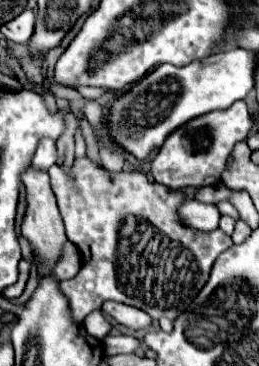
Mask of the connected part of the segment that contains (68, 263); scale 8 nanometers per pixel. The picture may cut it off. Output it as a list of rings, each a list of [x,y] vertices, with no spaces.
[[[70,241],[64,245],[64,252],[56,264],[54,274],[59,281],[71,279],[80,270],[80,258],[76,256],[76,246]]]

